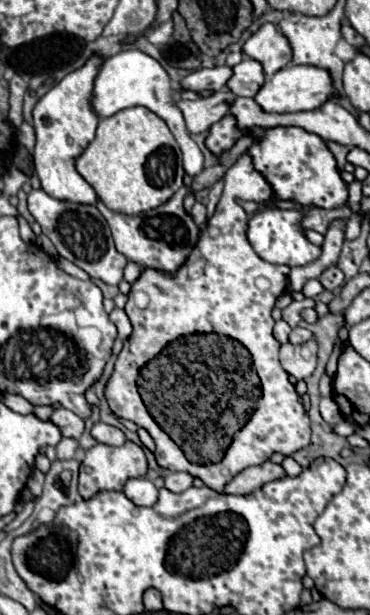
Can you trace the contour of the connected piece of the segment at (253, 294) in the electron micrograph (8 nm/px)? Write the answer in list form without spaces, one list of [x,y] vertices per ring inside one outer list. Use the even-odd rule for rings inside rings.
[[[232,193],[222,195],[216,213],[210,217],[206,229],[200,231],[198,245],[192,249],[188,261],[178,269],[176,277],[168,277],[166,273],[154,269],[144,269],[132,289],[144,291],[150,297],[150,303],[146,309],[138,309],[132,297],[128,299],[126,315],[130,317],[134,331],[128,341],[124,341],[124,349],[116,359],[112,377],[108,379],[104,391],[110,409],[118,417],[134,421],[150,433],[156,443],[156,459],[160,467],[190,473],[220,493],[224,491],[224,485],[246,467],[264,463],[276,451],[282,455],[292,455],[310,443],[310,419],[298,401],[300,397],[294,385],[288,381],[288,373],[280,367],[280,343],[272,335],[272,309],[276,299],[288,289],[290,267],[272,265],[260,259],[246,235],[248,219],[247,213],[232,199]],[[192,333],[218,333],[240,341],[250,351],[254,367],[262,379],[262,399],[258,399],[258,409],[234,435],[234,441],[222,461],[212,465],[192,465],[186,461],[182,449],[150,417],[136,387],[136,375],[150,359],[154,359],[170,341]]]

